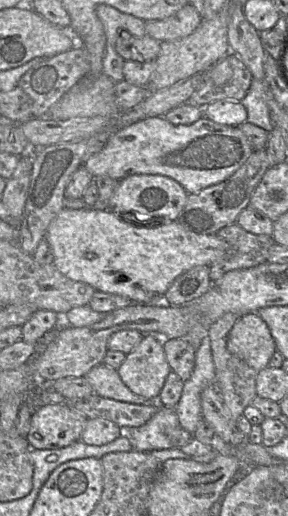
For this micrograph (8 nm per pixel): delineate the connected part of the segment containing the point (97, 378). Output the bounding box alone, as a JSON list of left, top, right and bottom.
[84,362,156,404]

